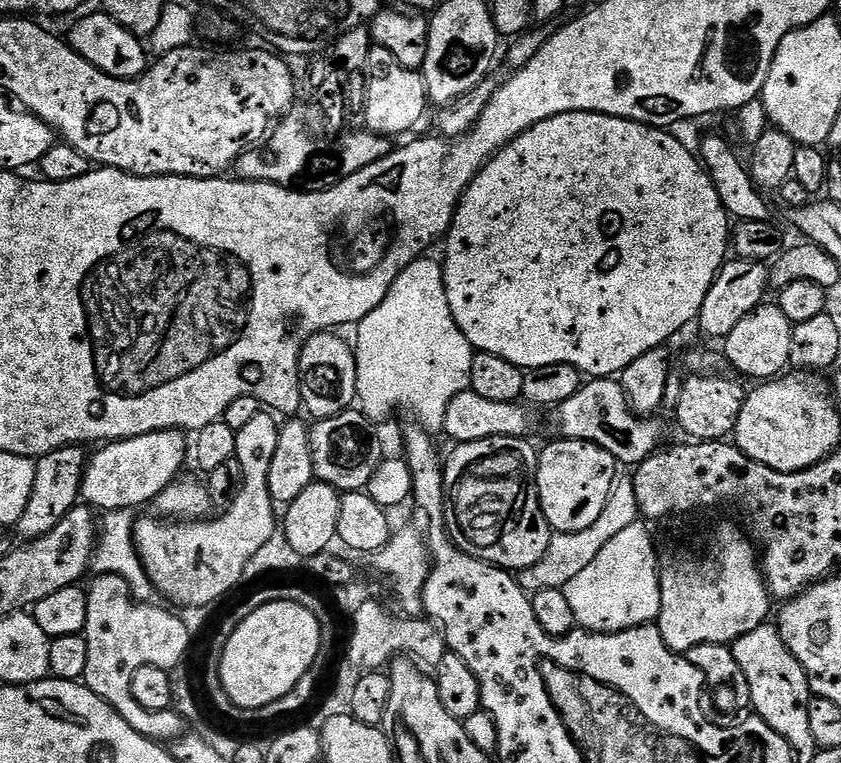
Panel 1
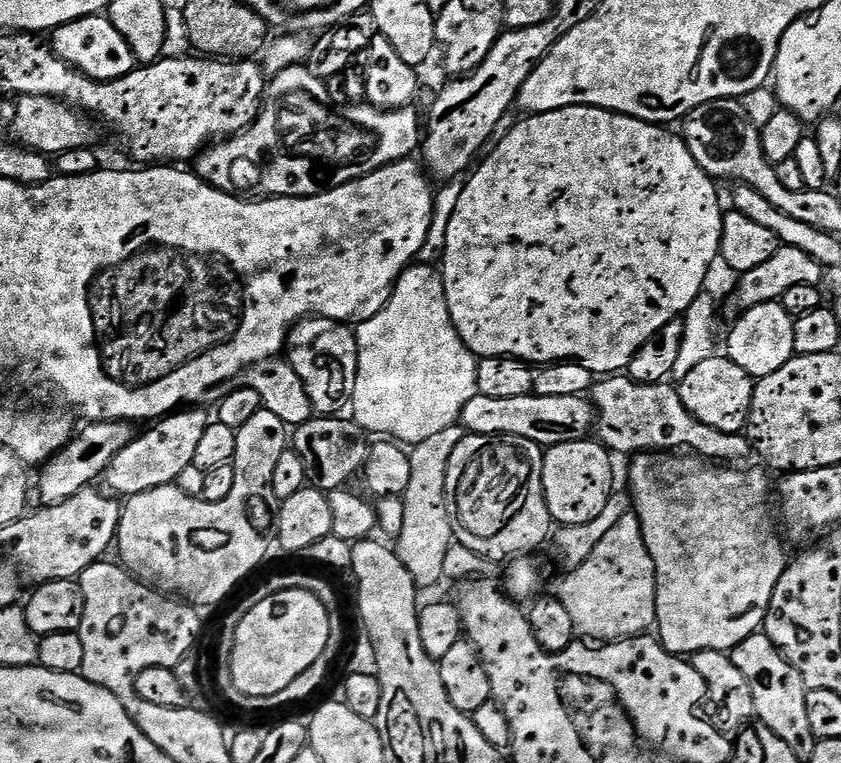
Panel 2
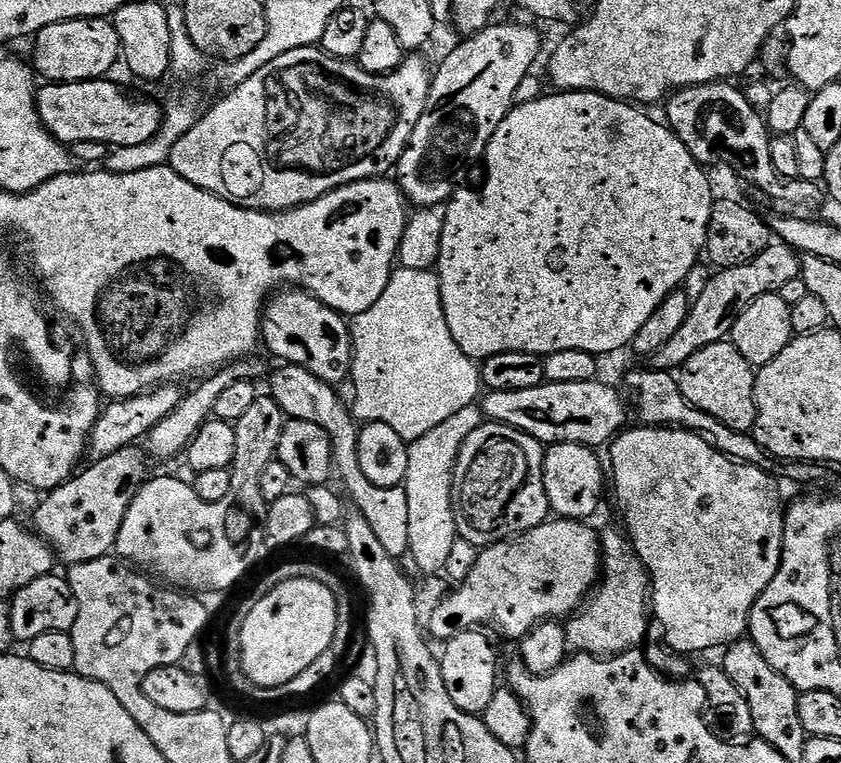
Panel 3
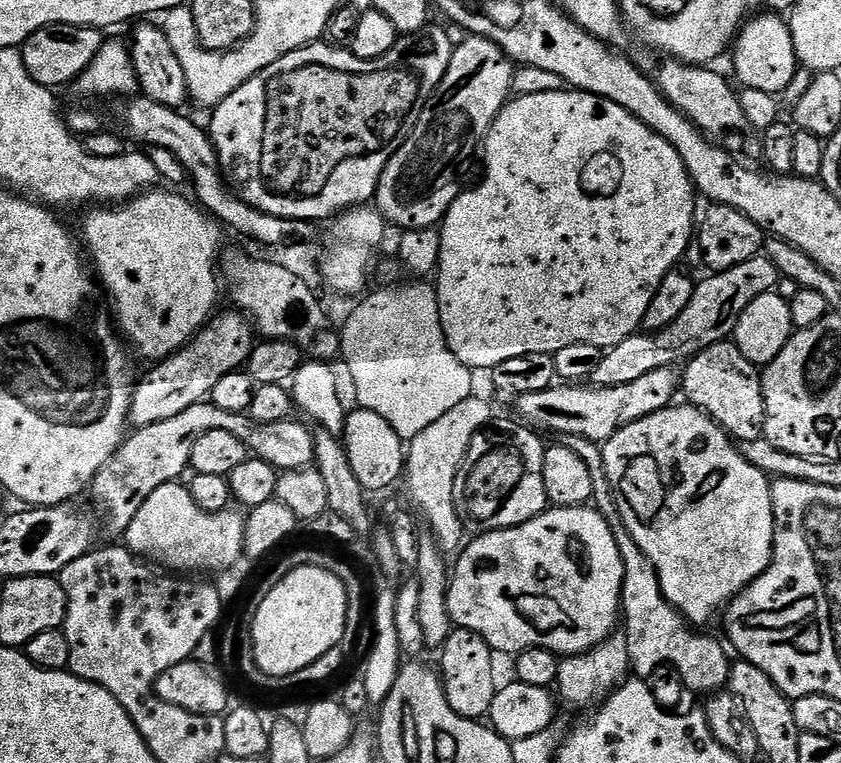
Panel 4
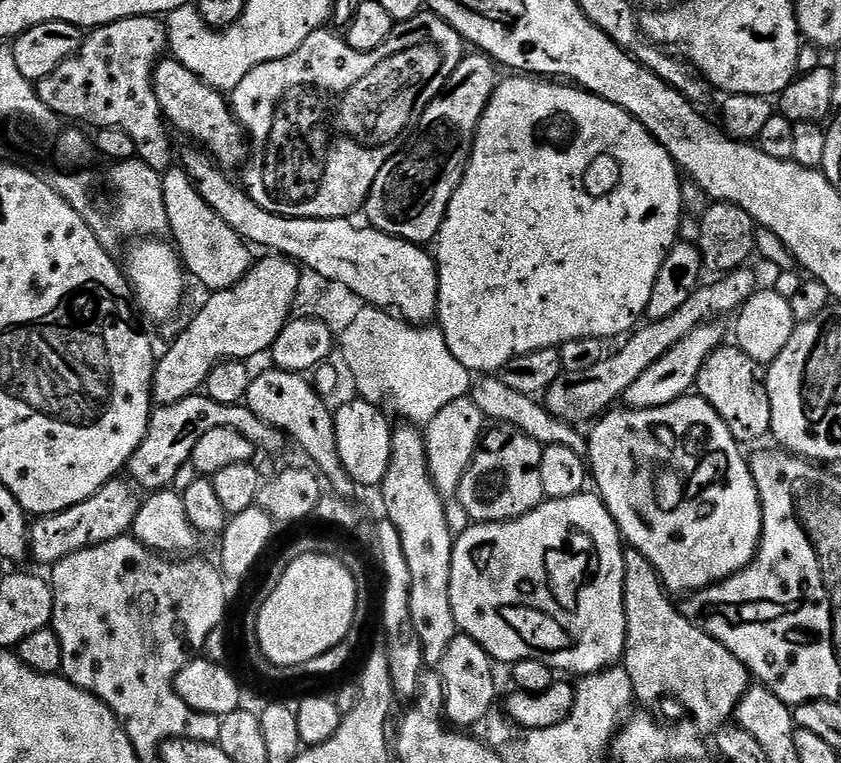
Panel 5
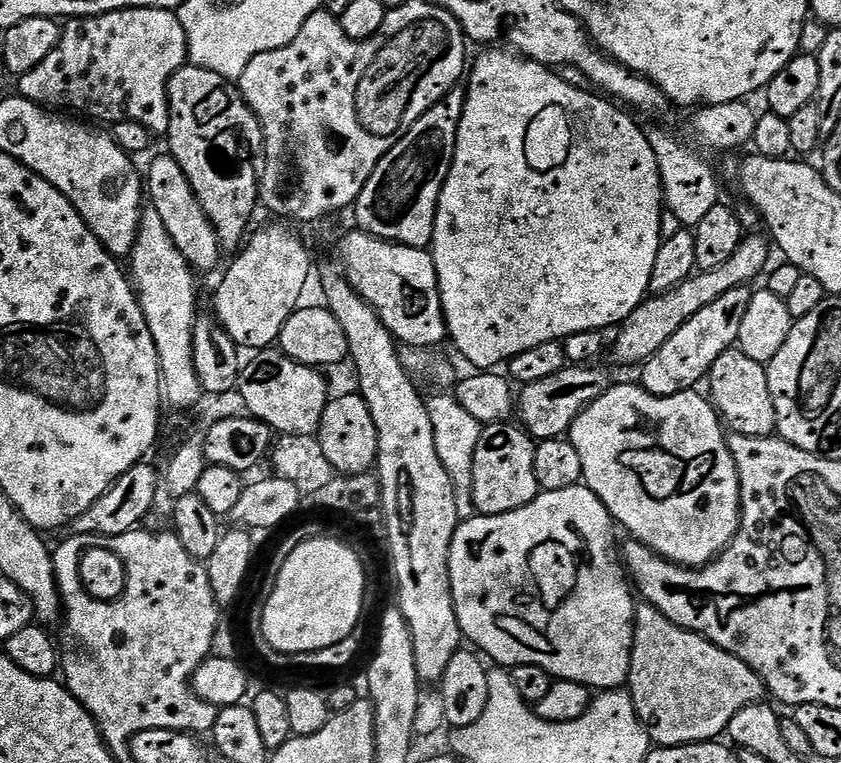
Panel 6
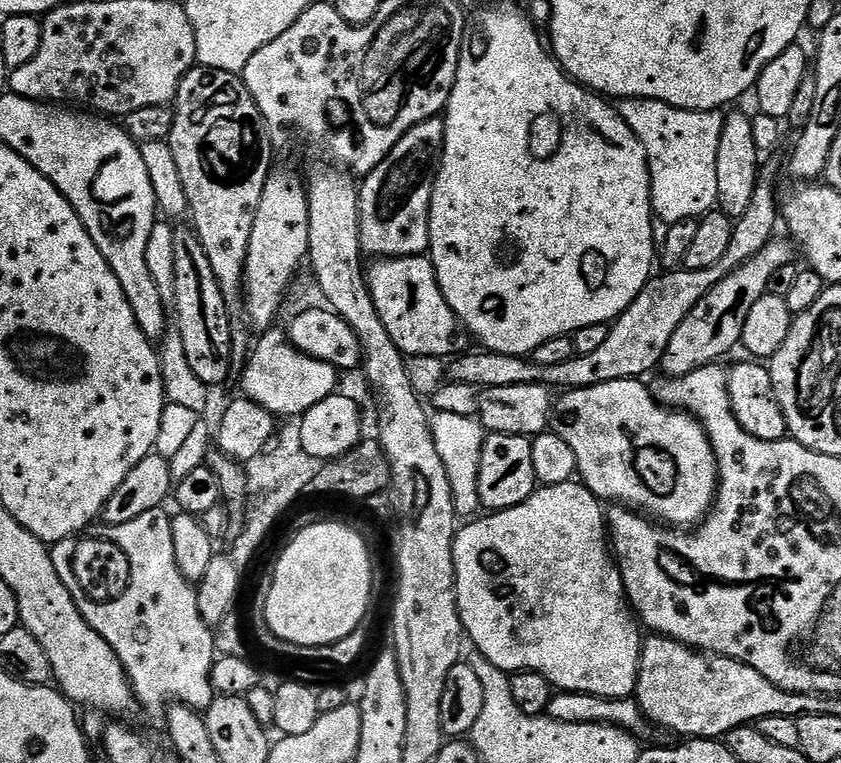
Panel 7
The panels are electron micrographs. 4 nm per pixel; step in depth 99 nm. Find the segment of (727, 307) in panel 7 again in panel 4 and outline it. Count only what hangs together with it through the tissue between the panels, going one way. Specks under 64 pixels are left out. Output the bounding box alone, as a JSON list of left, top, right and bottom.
[514,367,678,442]

